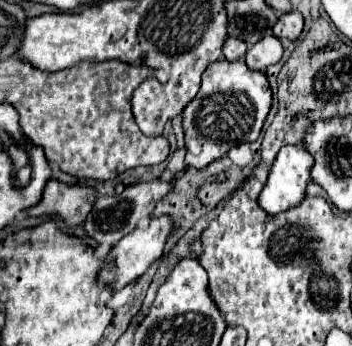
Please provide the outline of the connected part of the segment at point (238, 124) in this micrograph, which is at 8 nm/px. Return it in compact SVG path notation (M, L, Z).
M217 61L203 73L199 93L183 111L185 131L185 163L189 167L205 167L223 157L231 147L251 143L259 137L261 125L271 109L271 89L263 71L251 71L245 61Z

